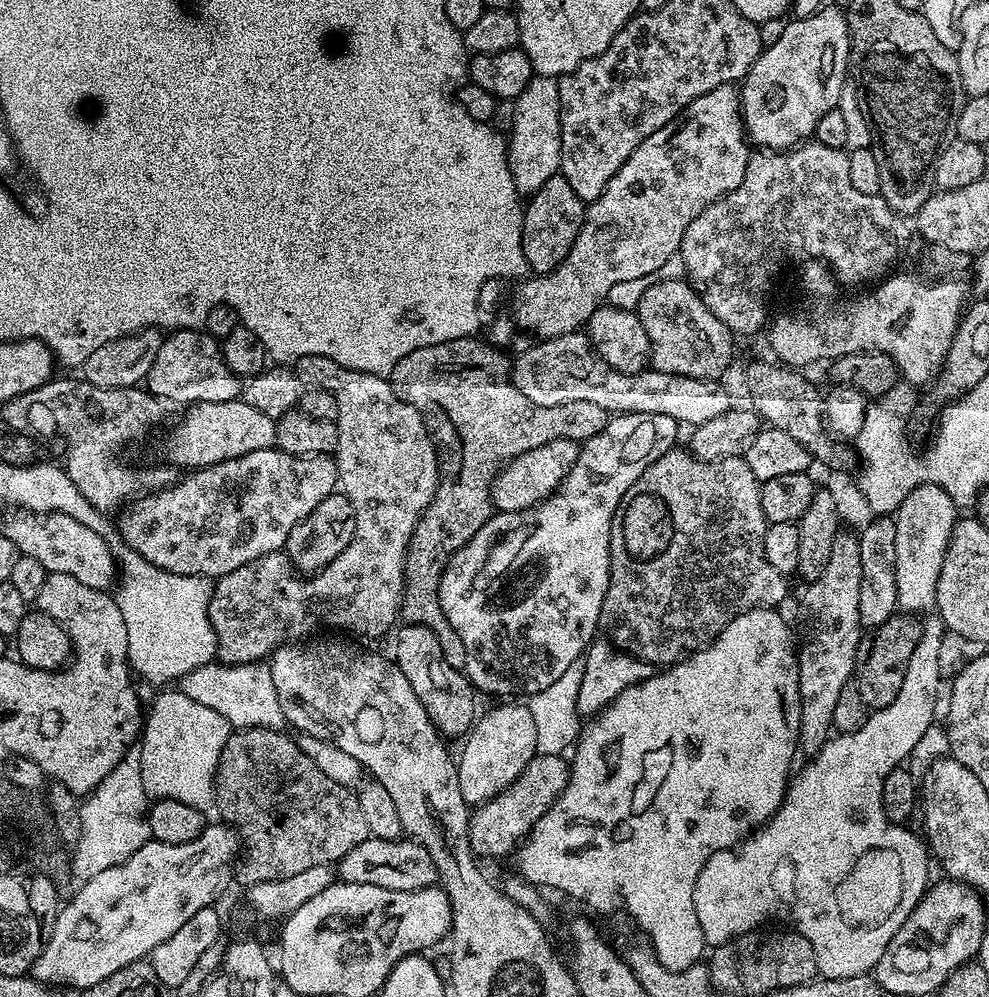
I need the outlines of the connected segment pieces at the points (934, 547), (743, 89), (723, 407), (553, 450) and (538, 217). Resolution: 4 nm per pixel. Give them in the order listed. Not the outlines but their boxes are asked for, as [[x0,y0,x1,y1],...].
[[894,484,958,613],[739,6,848,150],[510,331,734,426],[492,436,580,512],[522,175,585,274]]

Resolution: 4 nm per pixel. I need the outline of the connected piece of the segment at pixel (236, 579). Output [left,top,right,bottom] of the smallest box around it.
[208,354,440,664]

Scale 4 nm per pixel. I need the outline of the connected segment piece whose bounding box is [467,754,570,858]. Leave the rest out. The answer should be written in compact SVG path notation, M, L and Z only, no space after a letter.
M541 756L534 759L518 774L518 778L506 790L502 790L485 804L475 805L468 821L468 841L472 847L472 855L477 858L483 856L511 857L516 849L524 843L524 838L530 830L554 806L554 802L568 785L569 761L564 756Z

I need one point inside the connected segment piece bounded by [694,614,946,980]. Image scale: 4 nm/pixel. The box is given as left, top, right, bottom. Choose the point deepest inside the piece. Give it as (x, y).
(828, 864)

